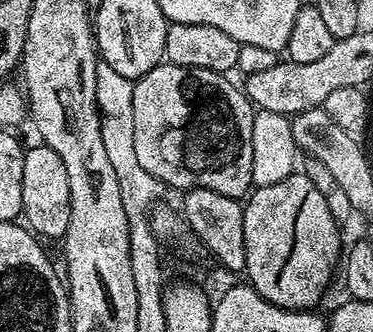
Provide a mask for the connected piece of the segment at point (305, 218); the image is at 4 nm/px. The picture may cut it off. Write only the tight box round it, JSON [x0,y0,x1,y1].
[243,172,341,310]

